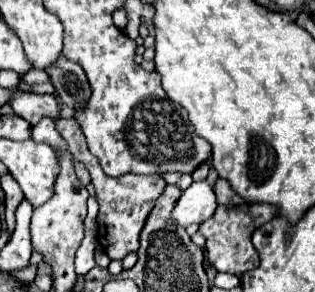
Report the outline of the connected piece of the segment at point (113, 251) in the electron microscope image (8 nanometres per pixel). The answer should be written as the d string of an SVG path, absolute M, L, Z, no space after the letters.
M60 118L56 122L58 132L64 136L64 140L70 146L70 152L74 156L74 160L82 162L90 176L92 176L92 184L96 188L96 198L100 204L100 212L98 212L98 242L104 246L106 254L112 260L122 260L128 252L136 252L138 250L138 234L144 226L144 218L148 216L148 212L152 210L152 202L156 202L156 198L160 196L160 190L164 190L164 186L172 184L178 186L182 191L192 184L193 179L190 174L182 174L178 172L169 172L160 176L136 176L136 174L124 174L120 178L112 178L106 176L102 172L102 168L96 162L96 156L90 154L88 146L86 146L86 138L80 130L80 124L74 118Z

